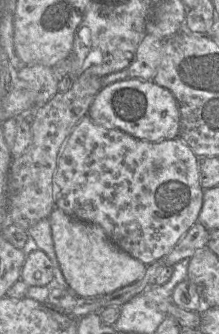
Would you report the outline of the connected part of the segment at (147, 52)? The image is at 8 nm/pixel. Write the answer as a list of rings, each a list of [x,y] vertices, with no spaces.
[[[146,34],[140,42],[132,63],[127,68],[129,78],[152,80],[160,64],[165,40]]]

